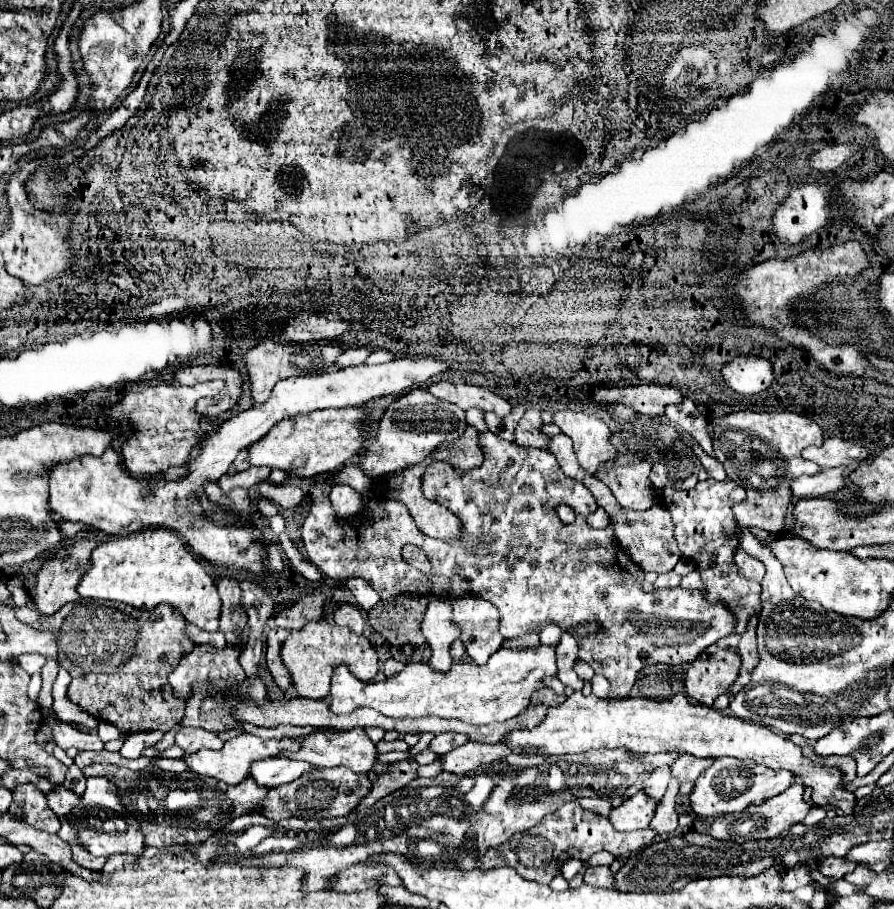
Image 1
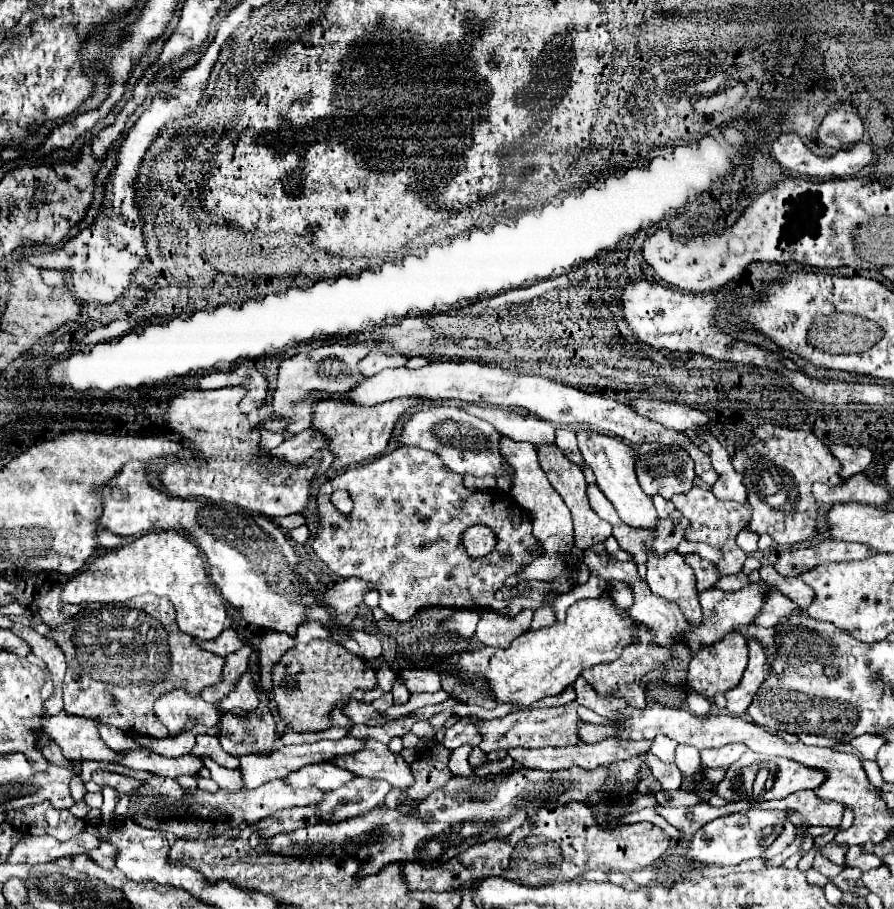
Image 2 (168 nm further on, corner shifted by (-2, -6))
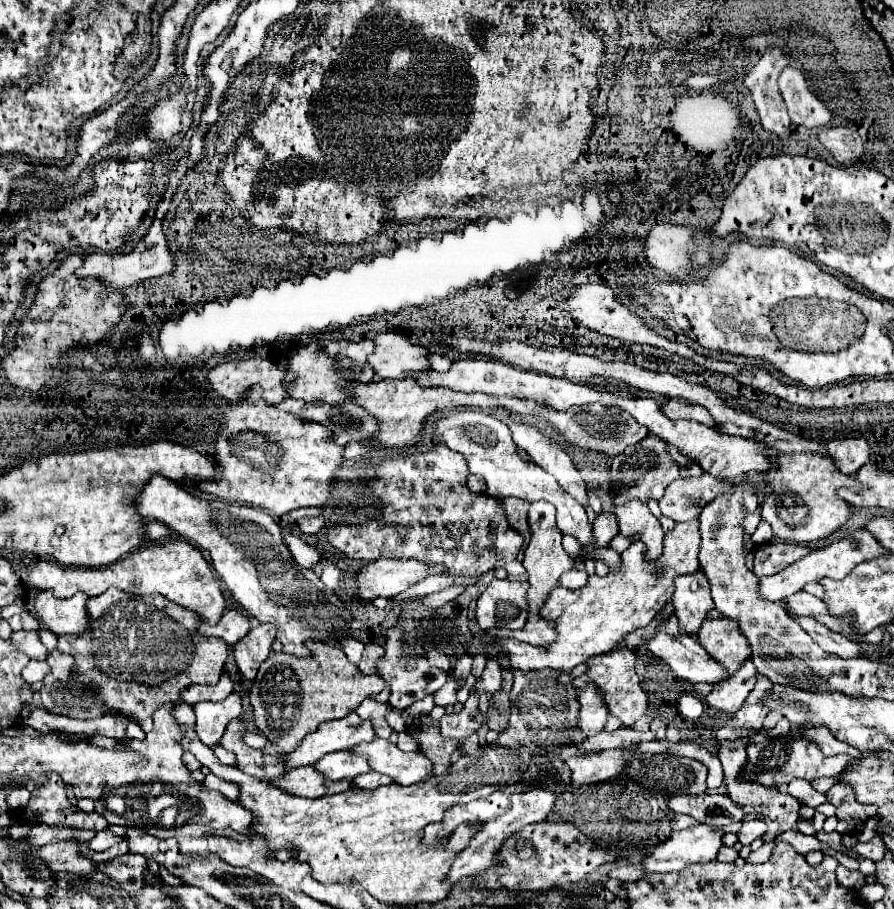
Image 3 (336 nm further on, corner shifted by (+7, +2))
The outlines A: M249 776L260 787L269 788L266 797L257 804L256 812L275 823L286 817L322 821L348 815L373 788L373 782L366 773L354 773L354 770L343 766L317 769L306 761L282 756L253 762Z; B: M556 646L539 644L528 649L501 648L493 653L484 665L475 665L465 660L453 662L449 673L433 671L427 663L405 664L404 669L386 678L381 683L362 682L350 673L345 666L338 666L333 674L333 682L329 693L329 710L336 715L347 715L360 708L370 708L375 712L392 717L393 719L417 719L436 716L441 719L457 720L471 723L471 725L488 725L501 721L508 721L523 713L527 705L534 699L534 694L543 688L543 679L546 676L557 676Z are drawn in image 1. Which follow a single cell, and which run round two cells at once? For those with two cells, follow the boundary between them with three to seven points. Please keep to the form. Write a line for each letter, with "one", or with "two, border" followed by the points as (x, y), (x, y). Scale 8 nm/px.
A: two, border (315, 768), (297, 779), (269, 788)
B: one

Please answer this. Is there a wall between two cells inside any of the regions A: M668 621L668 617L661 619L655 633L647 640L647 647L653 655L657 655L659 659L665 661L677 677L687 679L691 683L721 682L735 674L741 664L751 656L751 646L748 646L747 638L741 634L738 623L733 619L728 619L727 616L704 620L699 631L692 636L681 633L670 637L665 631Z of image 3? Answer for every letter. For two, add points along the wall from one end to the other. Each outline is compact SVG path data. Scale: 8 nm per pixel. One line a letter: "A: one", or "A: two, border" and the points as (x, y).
A: two, border (695, 635), (694, 637), (700, 646), (728, 675)

